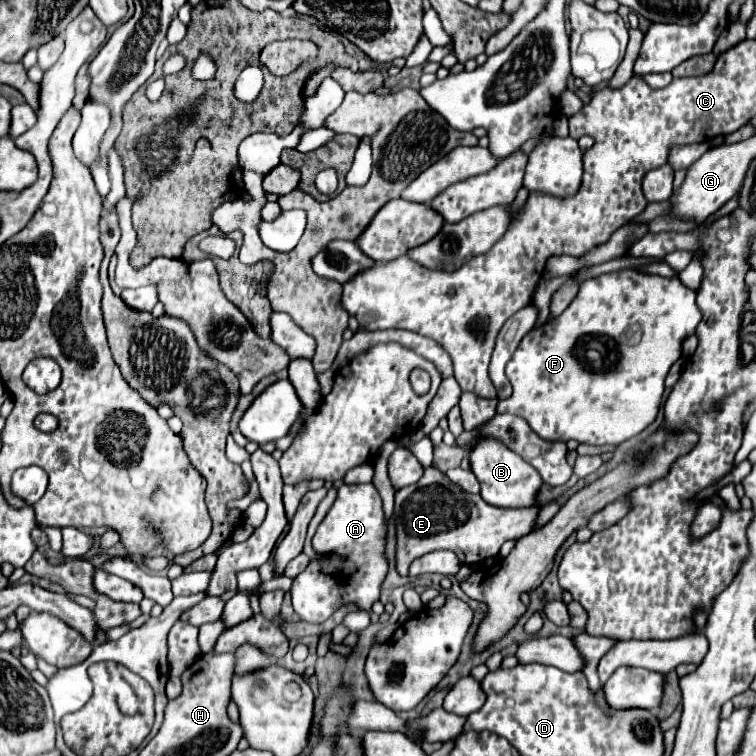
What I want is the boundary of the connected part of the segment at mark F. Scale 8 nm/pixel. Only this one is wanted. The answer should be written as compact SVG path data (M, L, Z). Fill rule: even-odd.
M618 270L590 278L580 286L576 298L560 316L550 318L522 338L506 364L506 376L514 394L508 400L500 400L496 412L522 416L544 440L622 444L656 420L664 394L664 378L680 358L682 342L694 334L700 320L696 292L686 288L676 276L664 278L638 270ZM630 324L640 324L642 328ZM624 330L626 342L622 340Z

